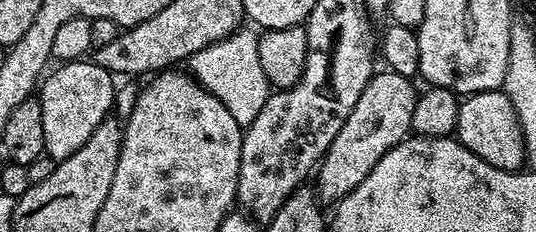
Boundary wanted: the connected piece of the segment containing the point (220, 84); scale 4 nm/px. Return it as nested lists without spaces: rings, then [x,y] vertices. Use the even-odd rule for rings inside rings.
[[[240,28],[227,38],[209,44],[209,48],[201,48],[201,52],[189,60],[189,70],[193,77],[206,90],[213,92],[213,96],[217,96],[217,100],[229,108],[233,120],[237,120],[237,124],[244,128],[257,120],[261,108],[265,108],[265,100],[273,92],[265,80],[265,71],[261,69],[261,56],[257,56],[259,39],[256,31],[247,29]]]

